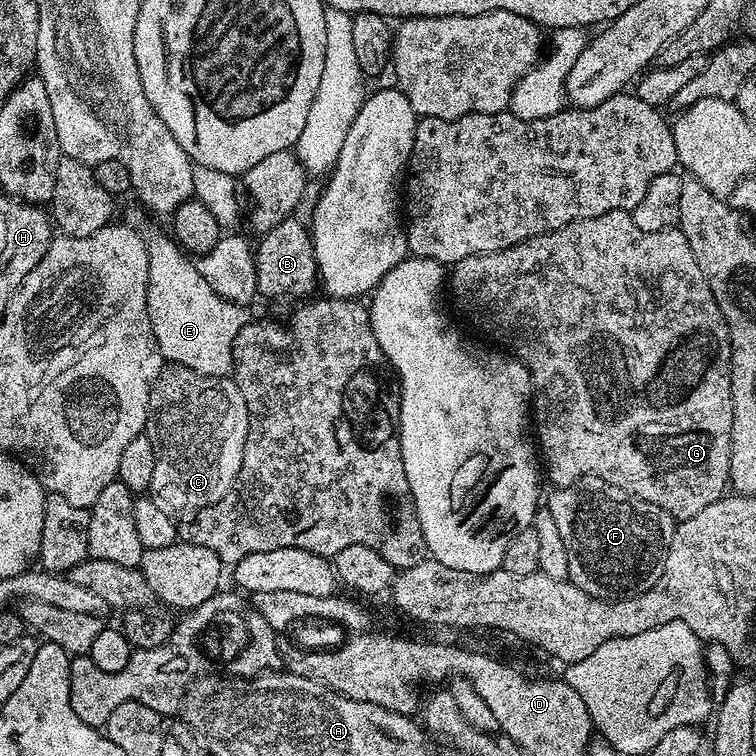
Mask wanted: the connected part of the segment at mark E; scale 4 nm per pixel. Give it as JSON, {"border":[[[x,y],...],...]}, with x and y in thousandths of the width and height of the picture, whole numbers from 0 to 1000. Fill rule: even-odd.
{"border":[[[226,311],[196,312],[196,414],[212,467],[224,483],[239,481],[262,495],[302,497],[315,437],[329,427],[324,409],[296,397],[267,368],[258,348]]]}

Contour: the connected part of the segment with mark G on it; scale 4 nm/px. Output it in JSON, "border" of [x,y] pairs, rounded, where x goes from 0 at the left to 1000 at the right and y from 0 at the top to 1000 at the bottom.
{"border":[[[808,280],[807,283],[791,283],[791,288],[770,288],[743,299],[737,307],[724,307],[721,312],[708,312],[696,320],[685,320],[673,328],[665,328],[657,333],[639,333],[631,339],[623,339],[615,344],[607,344],[595,360],[595,386],[603,396],[603,402],[636,434],[640,439],[647,439],[656,450],[679,450],[688,459],[685,464],[687,475],[693,478],[698,485],[698,493],[704,501],[704,532],[702,544],[706,546],[706,577],[712,583],[712,598],[717,604],[717,619],[731,635],[735,646],[753,646],[755,640],[765,640],[769,635],[790,630],[807,643],[817,643],[817,648],[828,648],[843,661],[865,664],[865,669],[876,669],[889,681],[890,689],[898,690],[907,685],[918,685],[918,680],[934,675],[939,664],[950,664],[954,656],[959,655],[964,644],[963,623],[966,622],[966,601],[968,599],[968,507],[966,505],[966,474],[968,472],[968,448],[963,444],[963,433],[955,421],[955,410],[950,410],[950,399],[944,399],[944,389],[939,389],[939,378],[934,378],[934,368],[929,357],[923,357],[923,347],[918,347],[918,331],[913,331],[913,320],[907,320],[907,310],[902,310],[899,300],[882,302],[869,307],[856,307],[844,304],[839,299],[839,288],[835,280]]]}

